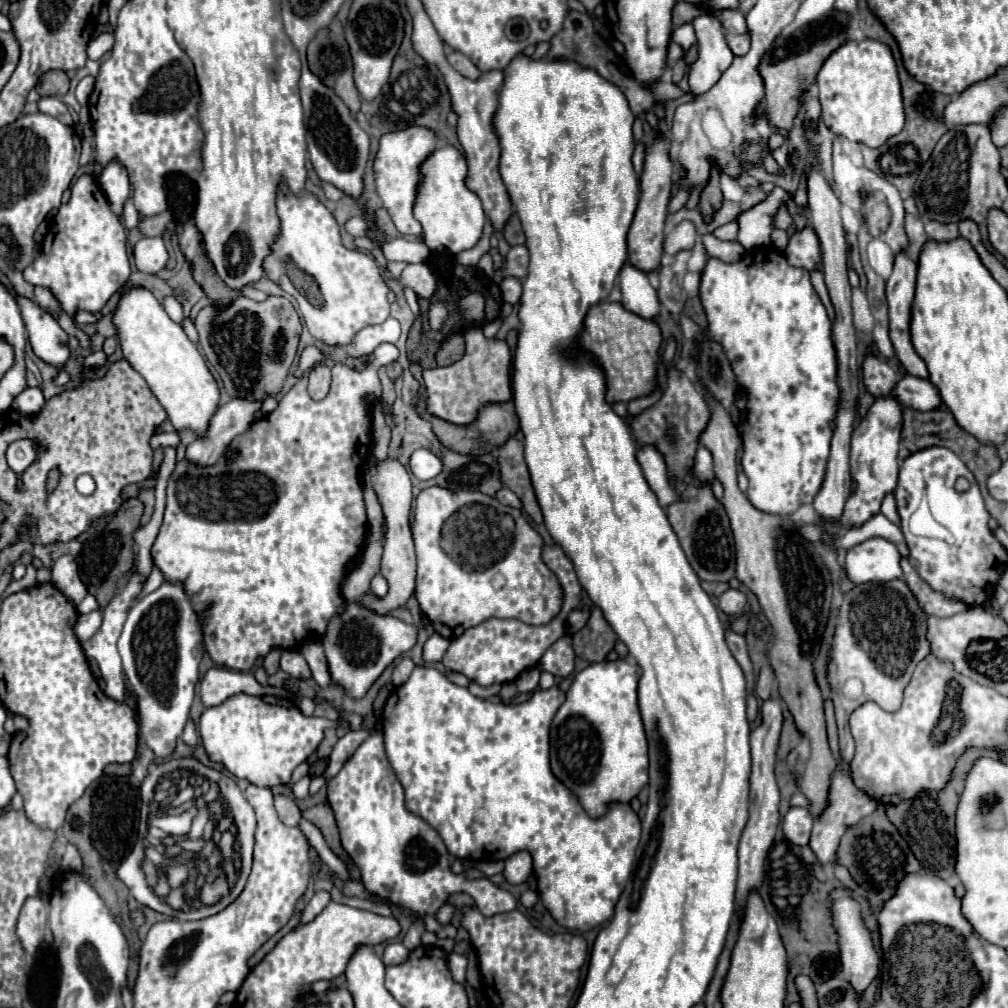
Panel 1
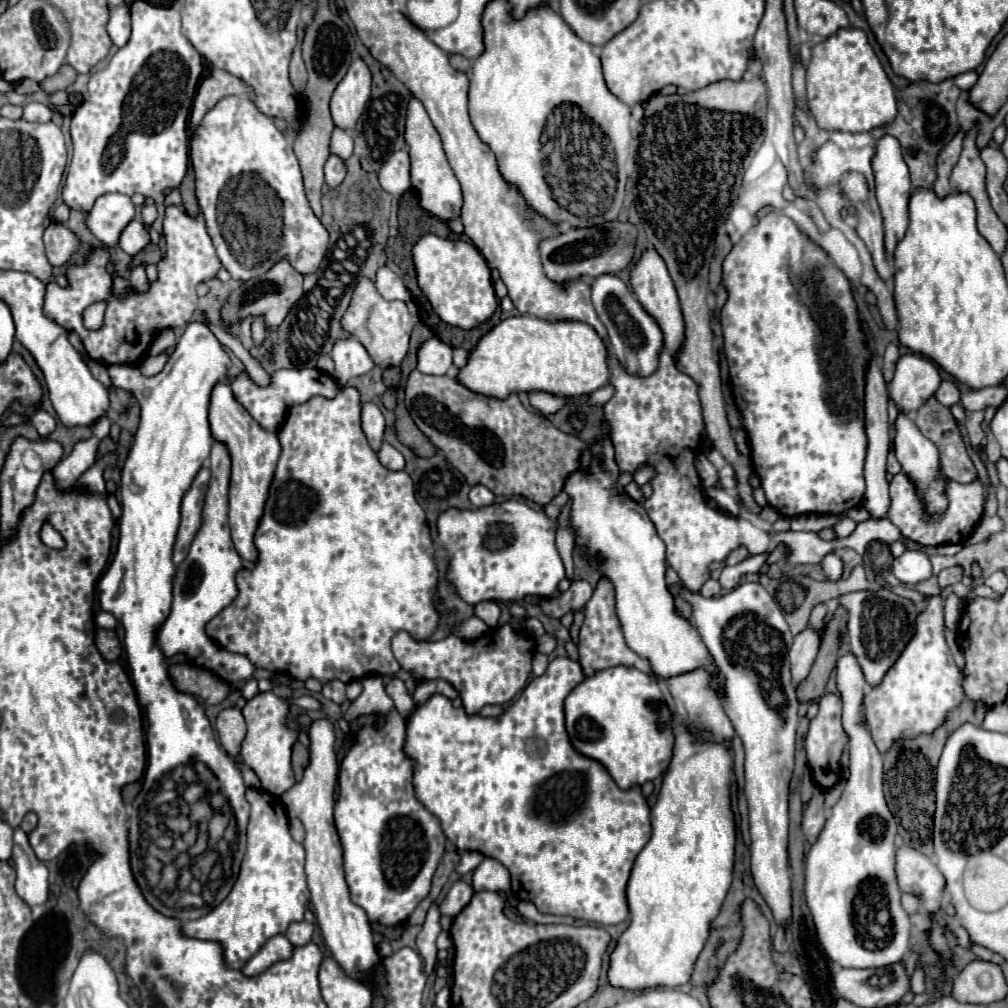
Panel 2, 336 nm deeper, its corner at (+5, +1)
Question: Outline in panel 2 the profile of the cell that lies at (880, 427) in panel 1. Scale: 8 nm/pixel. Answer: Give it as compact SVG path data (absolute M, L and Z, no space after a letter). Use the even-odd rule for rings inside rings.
M905 354L897 362L895 378L889 384L889 394L901 412L921 408L941 384L939 368L921 354Z

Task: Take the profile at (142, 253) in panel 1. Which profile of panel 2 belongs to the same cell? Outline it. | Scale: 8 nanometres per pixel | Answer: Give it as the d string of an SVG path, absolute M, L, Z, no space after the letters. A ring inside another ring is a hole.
M131 220L127 224L127 228L123 228L119 242L117 242L129 256L135 256L141 248L145 248L149 244L149 230L145 224L141 224L139 220Z

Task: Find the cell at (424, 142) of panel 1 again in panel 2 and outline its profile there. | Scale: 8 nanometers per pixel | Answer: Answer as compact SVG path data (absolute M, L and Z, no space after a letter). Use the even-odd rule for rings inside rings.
M397 150L379 170L381 188L393 196L401 196L409 186L409 154L407 150Z

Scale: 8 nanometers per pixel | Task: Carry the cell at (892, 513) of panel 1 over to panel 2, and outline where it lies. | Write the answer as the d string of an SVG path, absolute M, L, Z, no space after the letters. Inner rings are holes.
M899 472L891 480L891 510L889 510L889 520L903 532L903 536L925 544L925 546L939 546L939 544L963 544L973 530L977 528L981 516L983 516L983 498L985 498L985 488L981 480L973 480L971 484L959 484L955 480L947 480L945 494L949 500L947 510L943 512L941 520L931 520L927 516L927 508L921 500L921 496L915 490L915 484L909 480L905 472Z

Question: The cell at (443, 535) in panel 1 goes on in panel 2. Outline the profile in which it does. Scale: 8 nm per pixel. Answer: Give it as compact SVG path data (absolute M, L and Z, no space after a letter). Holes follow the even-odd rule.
M517 500L477 510L451 508L439 516L437 528L441 542L453 554L447 578L465 602L507 602L525 596L555 598L559 594L565 566L555 546L557 520L549 518L543 510L533 510Z

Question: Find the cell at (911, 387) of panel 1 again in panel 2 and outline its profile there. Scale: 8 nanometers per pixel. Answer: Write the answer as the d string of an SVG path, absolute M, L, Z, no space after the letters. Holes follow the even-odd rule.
M943 382L939 386L939 390L935 392L935 398L945 404L945 406L953 406L959 402L959 388L955 382Z

